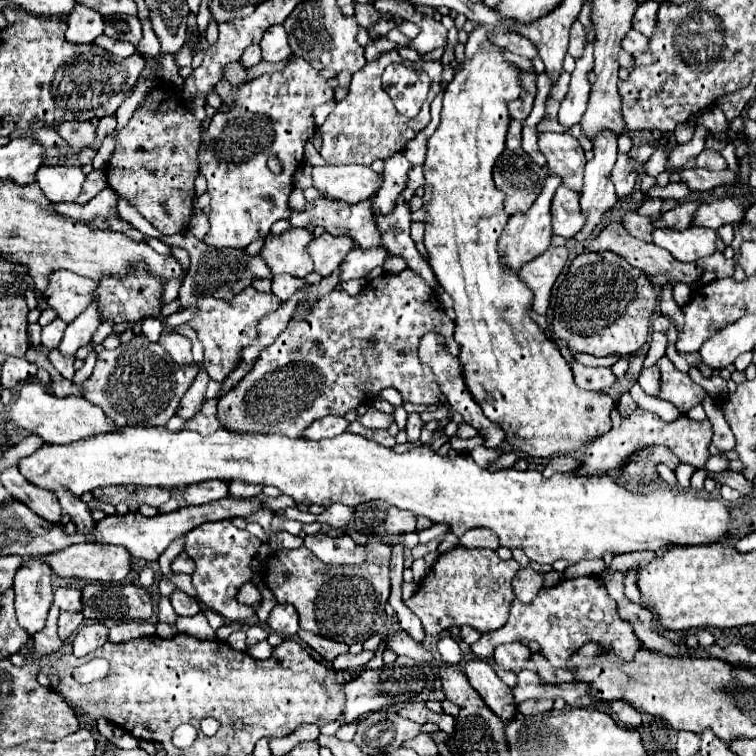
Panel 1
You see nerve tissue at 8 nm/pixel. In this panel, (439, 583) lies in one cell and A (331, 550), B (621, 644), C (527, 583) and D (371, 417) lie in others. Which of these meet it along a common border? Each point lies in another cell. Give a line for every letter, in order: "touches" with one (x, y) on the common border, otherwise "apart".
A: apart
B: touches (504, 623)
C: touches (512, 583)
D: apart

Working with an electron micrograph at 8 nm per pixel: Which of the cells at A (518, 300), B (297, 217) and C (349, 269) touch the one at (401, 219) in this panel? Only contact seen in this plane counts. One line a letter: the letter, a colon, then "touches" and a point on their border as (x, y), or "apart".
A: touches (432, 272)
B: touches (378, 228)
C: touches (386, 248)

